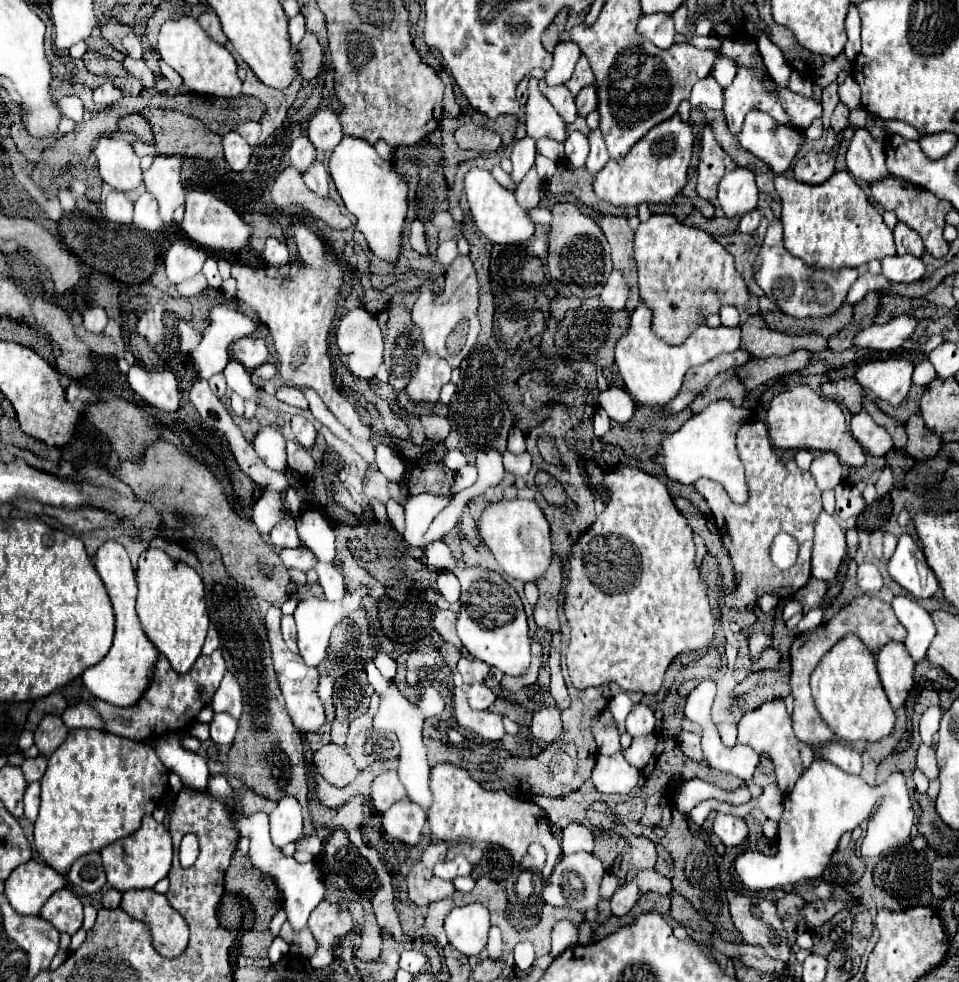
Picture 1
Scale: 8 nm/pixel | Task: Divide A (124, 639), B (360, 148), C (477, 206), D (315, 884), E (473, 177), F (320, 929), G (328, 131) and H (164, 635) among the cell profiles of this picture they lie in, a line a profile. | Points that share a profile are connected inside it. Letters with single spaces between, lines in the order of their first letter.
A
B
C E
D
F
G
H

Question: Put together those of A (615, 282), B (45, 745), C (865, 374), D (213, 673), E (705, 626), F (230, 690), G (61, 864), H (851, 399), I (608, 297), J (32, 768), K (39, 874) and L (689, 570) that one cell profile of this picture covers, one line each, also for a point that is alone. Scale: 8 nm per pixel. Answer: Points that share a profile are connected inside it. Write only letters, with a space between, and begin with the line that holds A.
A I
B
C
D
E L
F
G
H
J
K

